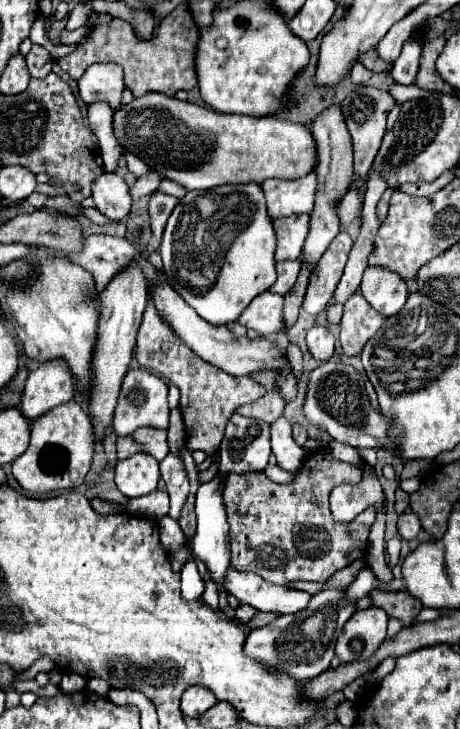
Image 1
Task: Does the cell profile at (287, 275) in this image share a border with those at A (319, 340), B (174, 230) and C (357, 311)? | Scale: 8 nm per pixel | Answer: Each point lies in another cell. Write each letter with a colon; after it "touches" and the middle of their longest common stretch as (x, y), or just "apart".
A: apart
B: touches (276, 276)
C: apart

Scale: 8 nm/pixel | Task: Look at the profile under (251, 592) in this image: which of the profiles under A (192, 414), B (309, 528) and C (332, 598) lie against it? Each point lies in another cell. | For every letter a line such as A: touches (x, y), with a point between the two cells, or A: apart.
A: apart
B: touches (260, 576)
C: touches (299, 610)

